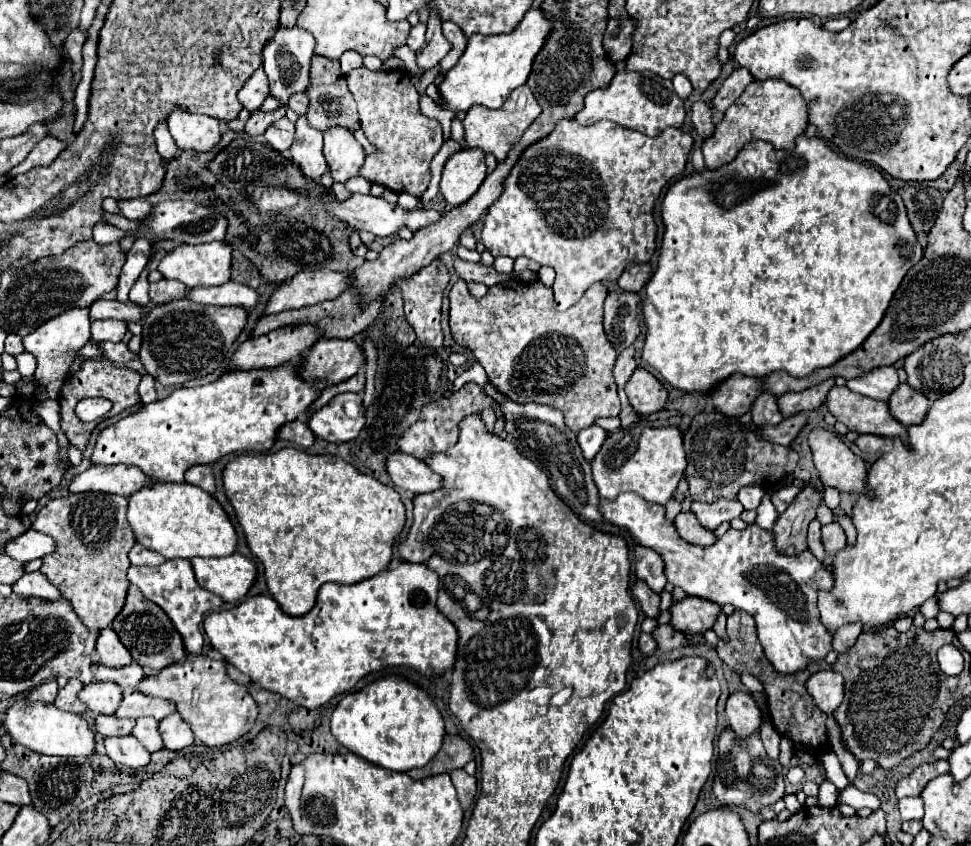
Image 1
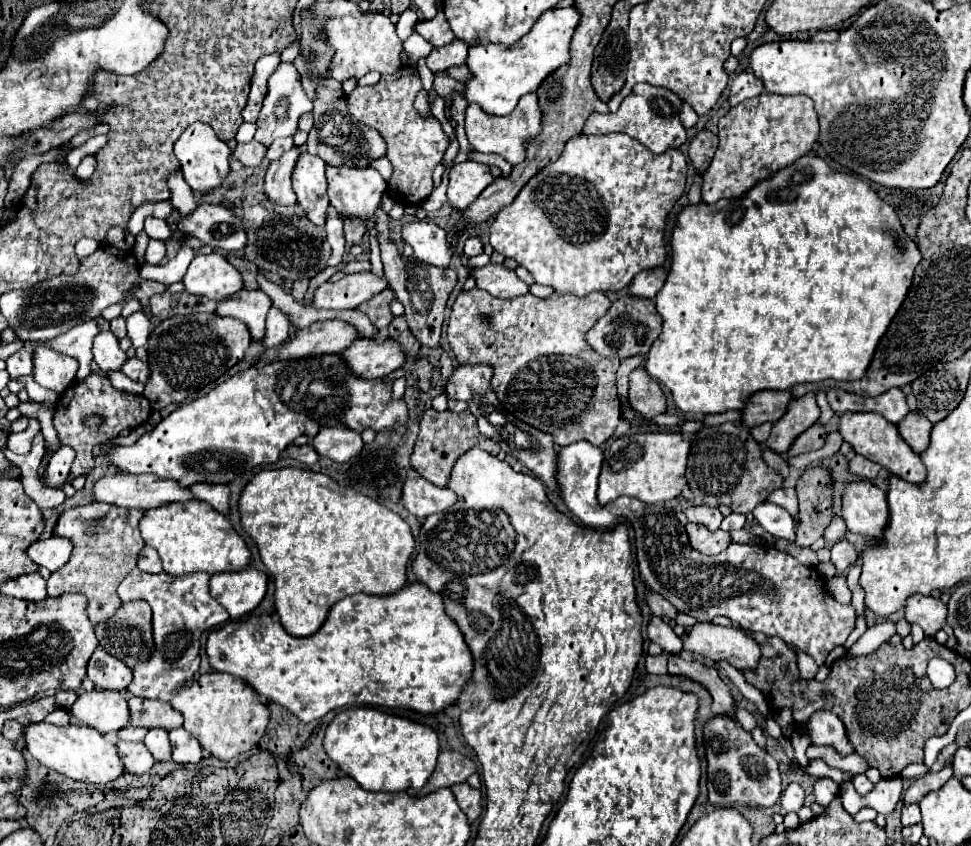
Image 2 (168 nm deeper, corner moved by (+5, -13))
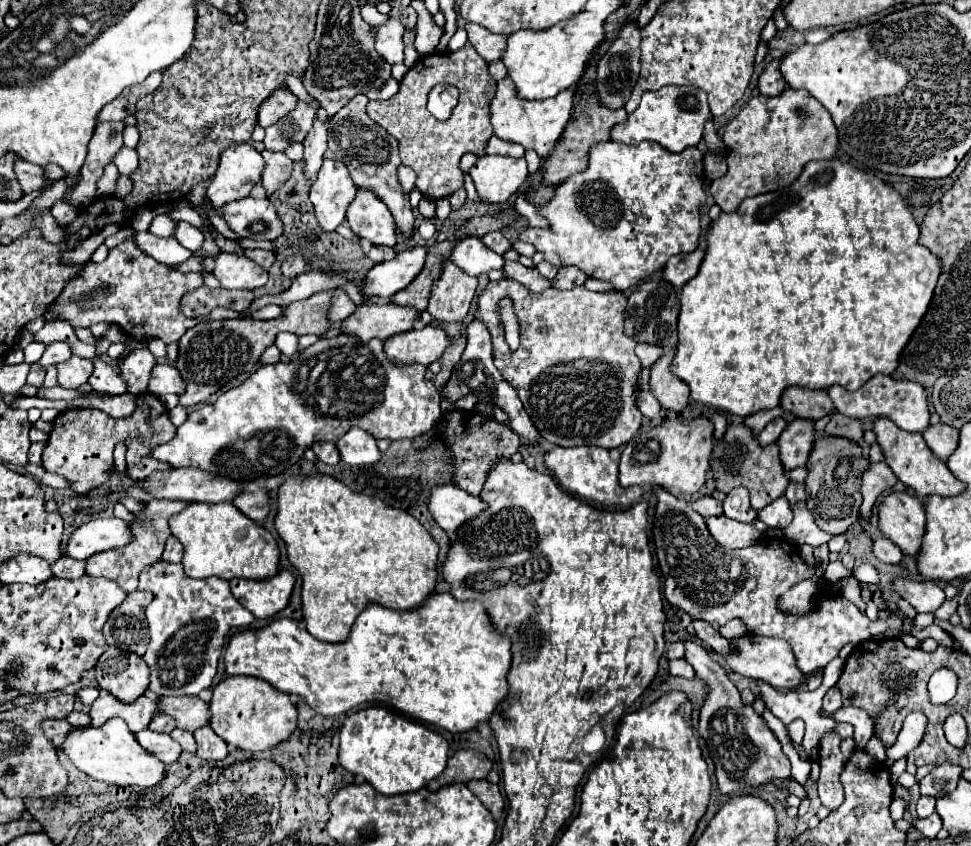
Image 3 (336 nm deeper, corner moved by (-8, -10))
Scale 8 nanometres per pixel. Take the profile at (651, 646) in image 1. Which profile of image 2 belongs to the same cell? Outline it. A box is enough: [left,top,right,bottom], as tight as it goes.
[646,655,668,675]

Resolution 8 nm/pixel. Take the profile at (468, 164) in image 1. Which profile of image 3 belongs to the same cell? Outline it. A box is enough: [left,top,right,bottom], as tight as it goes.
[469,156,529,204]

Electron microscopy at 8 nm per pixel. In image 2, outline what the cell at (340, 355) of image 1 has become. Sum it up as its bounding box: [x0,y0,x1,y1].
[340,339,404,379]

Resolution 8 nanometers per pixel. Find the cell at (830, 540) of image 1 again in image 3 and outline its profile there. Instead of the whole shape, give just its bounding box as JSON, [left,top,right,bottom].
[873,538,903,564]

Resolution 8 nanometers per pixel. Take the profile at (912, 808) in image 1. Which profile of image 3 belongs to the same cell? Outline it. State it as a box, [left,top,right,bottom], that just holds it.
[917,796,935,818]

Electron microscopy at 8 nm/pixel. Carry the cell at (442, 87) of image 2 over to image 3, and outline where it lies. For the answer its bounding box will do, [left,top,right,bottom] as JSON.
[367,42,497,198]

